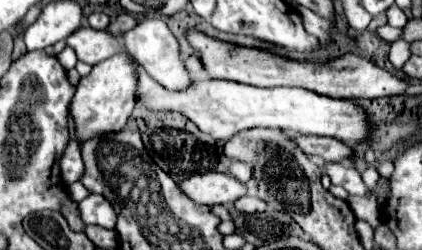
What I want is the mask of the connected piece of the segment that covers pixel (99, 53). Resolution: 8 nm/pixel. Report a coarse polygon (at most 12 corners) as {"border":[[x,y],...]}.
{"border":[[81,26],[65,42],[91,66],[121,52],[107,30]]}

